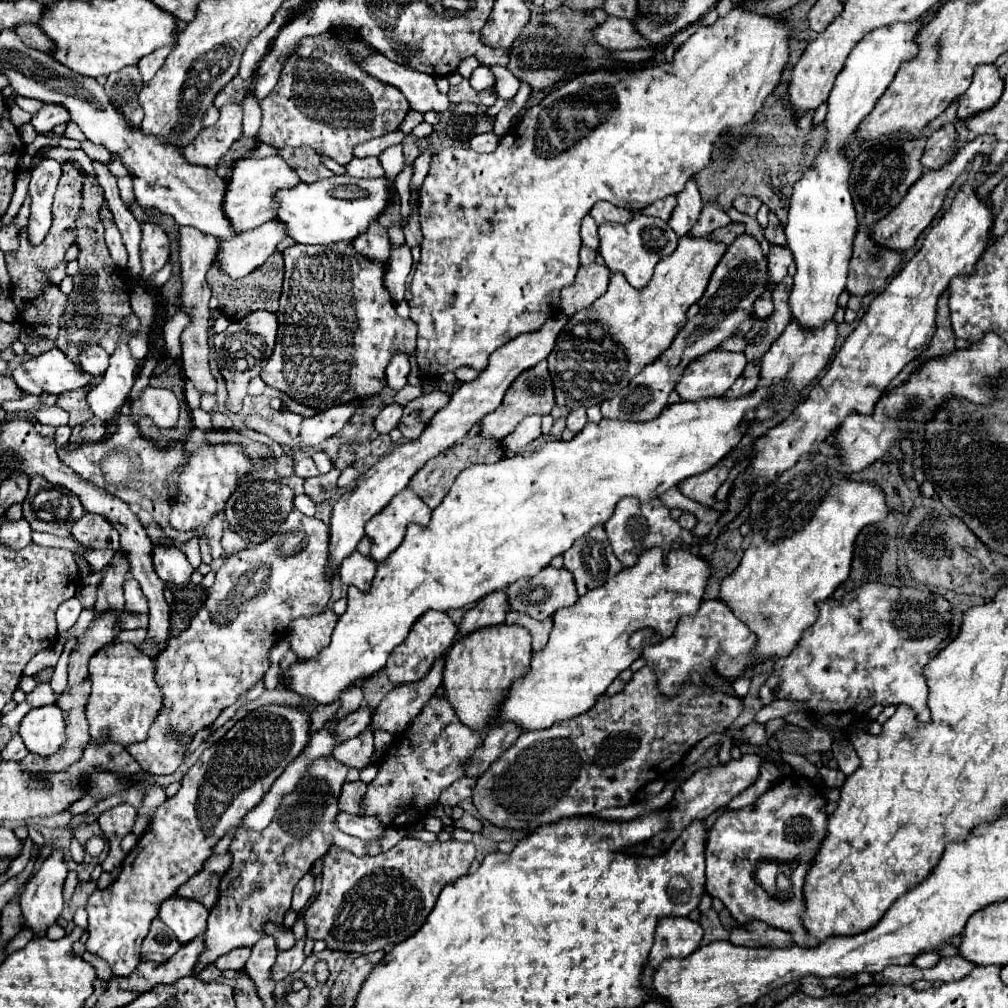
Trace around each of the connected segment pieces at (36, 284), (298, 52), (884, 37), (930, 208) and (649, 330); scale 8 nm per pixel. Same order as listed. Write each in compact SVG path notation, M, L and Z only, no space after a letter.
M63 162L63 176L59 180L57 192L55 192L55 204L53 204L53 226L49 230L49 234L45 236L45 240L35 246L29 242L27 238L27 228L21 228L19 232L19 248L15 252L7 252L5 260L7 260L7 272L11 278L11 298L19 310L19 320L21 324L31 330L37 332L43 338L55 340L59 334L59 322L65 314L67 308L67 294L61 292L59 284L53 284L49 280L49 272L53 268L57 268L57 264L63 260L67 248L75 242L75 218L79 216L81 210L81 194L83 194L83 172L79 172L79 168L73 162Z
M328 31L319 40L303 38L287 56L275 90L261 102L263 122L259 140L275 148L309 146L345 166L353 158L357 144L397 130L409 112L409 102L395 86L363 74L362 68L353 61L349 49L363 58L377 54L369 42L356 37L342 44L333 35L333 31Z
M895 22L875 30L875 34L867 34L855 50L851 50L827 100L829 112L823 122L827 130L825 142L819 148L811 170L807 170L807 174L793 186L785 234L787 246L795 256L797 274L789 302L793 320L805 328L819 328L831 320L837 310L837 298L845 290L847 264L857 232L857 216L849 192L851 160L847 158L847 142L855 136L863 118L875 108L875 102L891 84L901 62L915 56L915 36L919 30L921 22Z
M979 136L971 142L967 142L947 164L943 164L939 170L927 170L909 190L909 194L905 194L903 202L899 202L899 206L895 206L895 210L891 210L891 214L887 214L883 220L877 222L877 226L873 228L873 236L875 236L875 242L879 242L881 246L887 246L887 248L893 248L893 250L907 250L915 244L917 236L931 224L931 220L935 218L935 214L941 210L943 206L943 200L949 192L949 188L953 186L953 182L965 172L967 164L975 158L975 154L979 152L991 152L991 144L989 144L989 138L987 136Z
M685 234L683 238L679 238L679 246L675 248L675 252L663 258L663 262L657 262L653 278L643 290L635 290L627 282L627 278L623 278L623 274L611 274L607 292L601 298L597 298L587 310L581 310L569 318L567 326L561 330L555 342L555 348L547 356L557 406L567 406L573 410L577 406L589 408L589 406L601 404L603 400L623 390L631 382L631 378L639 374L639 370L643 370L643 366L647 366L663 350L667 350L675 334L685 324L687 308L703 296L707 282L715 266L719 264L719 258L723 258L725 252L727 252L727 246L723 246L723 242L711 242L709 236L691 238L689 234Z

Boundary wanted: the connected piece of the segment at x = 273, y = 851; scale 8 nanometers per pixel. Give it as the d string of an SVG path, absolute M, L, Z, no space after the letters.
M333 756L313 762L297 790L283 798L275 818L271 820L271 826L267 826L263 832L237 832L229 848L233 864L221 878L219 900L211 908L207 920L207 952L199 958L195 974L199 974L203 966L215 962L215 958L227 950L253 946L259 942L269 922L283 926L283 918L291 908L291 894L295 884L311 870L315 860L325 856L331 844L337 844L355 856L367 854L370 842L339 832L331 822L331 808L337 808L337 794L341 792L347 772L349 766L343 766Z

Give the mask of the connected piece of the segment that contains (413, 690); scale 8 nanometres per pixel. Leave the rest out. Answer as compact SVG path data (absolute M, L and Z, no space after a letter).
M445 654L431 666L431 674L427 678L421 678L419 682L395 686L377 706L371 728L383 728L389 734L397 736L401 734L407 724L421 712L425 702L435 694L435 690L443 682L443 666L445 666Z

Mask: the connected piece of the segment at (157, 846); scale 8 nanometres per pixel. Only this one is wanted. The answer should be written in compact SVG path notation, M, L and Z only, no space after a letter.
M267 704L241 718L219 742L209 746L199 756L199 760L183 776L177 796L169 798L157 808L137 846L125 856L117 880L111 886L95 890L89 896L89 940L85 942L87 952L103 958L111 966L115 976L129 976L137 968L137 964L141 962L141 942L147 936L151 920L157 916L159 902L173 896L181 884L185 884L203 868L203 862L211 856L211 848L217 844L217 840L229 828L237 826L243 820L247 810L251 810L263 798L263 794L271 788L283 768L307 746L309 724L311 718L305 706Z

